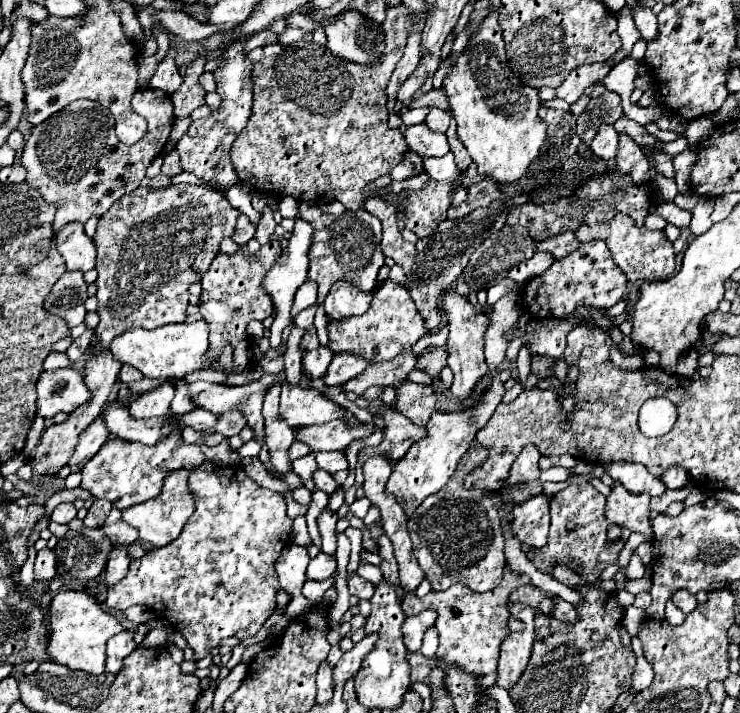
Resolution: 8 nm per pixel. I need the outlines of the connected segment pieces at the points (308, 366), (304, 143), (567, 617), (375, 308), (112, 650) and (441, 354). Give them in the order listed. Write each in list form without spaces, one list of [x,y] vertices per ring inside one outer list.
[[[319,346],[311,352],[303,354],[303,372],[307,372],[307,376],[311,376],[311,380],[321,378],[327,372],[327,366],[333,358],[333,352],[325,346]]]
[[[405,6],[387,8],[387,20],[383,22],[385,50],[383,56],[379,58],[377,68],[375,64],[367,68],[367,64],[351,64],[349,60],[339,60],[339,56],[335,56],[331,50],[311,40],[299,40],[291,46],[283,44],[265,46],[263,58],[255,62],[253,68],[255,82],[253,114],[231,146],[231,162],[235,166],[239,180],[243,184],[253,186],[257,192],[273,198],[293,196],[297,202],[307,200],[313,204],[333,198],[339,200],[347,210],[359,210],[361,204],[373,198],[373,192],[377,192],[377,198],[385,198],[389,200],[389,204],[397,208],[397,228],[403,230],[405,222],[401,218],[399,196],[389,192],[387,186],[373,188],[369,192],[365,192],[365,188],[373,180],[391,172],[409,152],[407,142],[403,140],[399,128],[391,128],[387,122],[389,112],[385,106],[387,104],[385,88],[389,84],[391,72],[395,70],[397,62],[403,56],[411,24],[413,22]]]
[[[555,598],[555,612],[553,612],[555,618],[559,618],[561,622],[571,622],[577,618],[577,610],[573,604],[561,600],[561,598]]]
[[[387,280],[383,286],[375,290],[371,308],[363,316],[351,316],[343,320],[327,318],[327,330],[329,330],[329,348],[337,352],[349,352],[349,354],[361,354],[369,362],[383,362],[393,360],[401,354],[401,350],[411,348],[417,344],[423,336],[429,334],[423,316],[419,316],[419,310],[415,308],[415,302],[411,300],[409,292],[405,288],[399,288],[393,280]]]
[[[125,630],[115,634],[109,642],[107,642],[107,672],[109,674],[117,674],[123,668],[123,660],[137,648],[135,640],[133,640],[133,632]]]
[[[429,348],[423,356],[419,356],[419,370],[429,372],[431,378],[439,376],[439,372],[447,366],[445,348]]]

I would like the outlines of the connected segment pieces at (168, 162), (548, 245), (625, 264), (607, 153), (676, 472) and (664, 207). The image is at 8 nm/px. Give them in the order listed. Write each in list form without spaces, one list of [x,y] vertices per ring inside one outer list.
[[[175,150],[165,156],[165,162],[163,162],[161,172],[167,174],[167,176],[175,176],[175,174],[181,174],[181,172],[183,172],[183,168],[181,168],[181,164],[179,164],[179,154],[177,154]]]
[[[563,232],[559,236],[552,236],[536,243],[539,251],[551,252],[555,256],[555,260],[569,256],[573,250],[579,248],[579,242],[575,238],[575,232]]]
[[[617,214],[613,220],[605,224],[595,226],[583,226],[577,232],[579,242],[591,242],[591,240],[603,240],[615,260],[615,264],[623,270],[629,282],[653,282],[653,280],[665,280],[675,270],[675,252],[673,244],[663,238],[663,232],[659,230],[647,230],[637,228],[633,218],[627,214]]]
[[[603,126],[599,128],[595,140],[591,142],[591,150],[593,154],[597,154],[603,160],[615,158],[615,150],[617,150],[617,132],[613,126]]]
[[[671,468],[667,472],[663,472],[661,480],[665,482],[667,488],[683,488],[689,482],[687,472],[683,472],[683,468]]]
[[[663,202],[657,206],[657,212],[671,224],[675,224],[677,228],[683,228],[683,226],[689,226],[691,222],[691,212],[675,206],[673,202]]]

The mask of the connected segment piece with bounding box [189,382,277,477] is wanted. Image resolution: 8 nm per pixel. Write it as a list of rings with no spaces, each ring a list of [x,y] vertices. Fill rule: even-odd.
[[[193,382],[189,384],[189,398],[199,408],[213,412],[215,416],[225,414],[227,410],[241,410],[249,422],[249,426],[257,432],[257,440],[263,444],[259,459],[267,471],[277,477],[273,468],[269,452],[265,446],[265,432],[263,432],[263,406],[265,392],[259,388],[259,382],[251,382],[245,386],[227,386],[227,384],[209,384],[209,382]]]

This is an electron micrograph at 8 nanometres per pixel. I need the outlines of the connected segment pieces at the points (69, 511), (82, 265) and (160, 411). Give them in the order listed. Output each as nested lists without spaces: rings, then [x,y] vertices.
[[[59,504],[55,508],[55,512],[51,514],[51,522],[57,522],[57,524],[67,524],[69,520],[73,520],[77,516],[77,508],[73,504]]]
[[[67,224],[55,236],[55,248],[65,258],[67,270],[89,272],[95,268],[95,244],[87,238],[83,224]]]
[[[163,384],[151,392],[141,394],[133,404],[129,404],[129,414],[133,418],[153,418],[153,416],[165,416],[169,412],[169,404],[175,396],[173,384]]]

